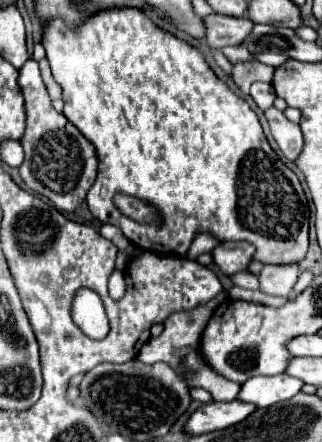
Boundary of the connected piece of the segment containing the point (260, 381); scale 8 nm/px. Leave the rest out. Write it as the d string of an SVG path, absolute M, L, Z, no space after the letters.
M289 374L279 376L255 376L241 384L237 400L255 404L257 408L267 408L281 400L293 398L301 390L303 382Z

